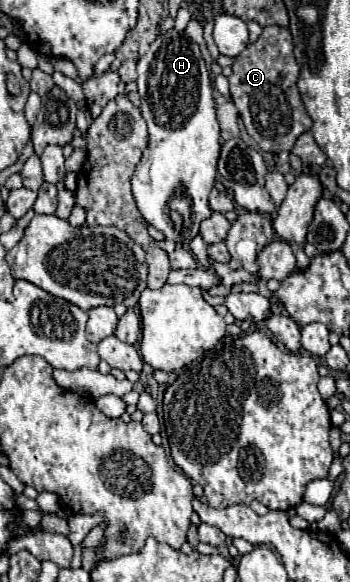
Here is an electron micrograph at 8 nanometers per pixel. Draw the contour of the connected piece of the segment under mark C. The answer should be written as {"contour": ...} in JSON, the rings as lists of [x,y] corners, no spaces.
{"contour":[[[266,26],[260,38],[246,46],[242,54],[234,58],[232,76],[230,76],[230,94],[236,104],[240,118],[248,134],[258,142],[264,152],[284,152],[292,150],[296,138],[302,132],[308,132],[312,126],[310,116],[306,114],[298,88],[298,64],[292,52],[292,36],[288,28]]]}

